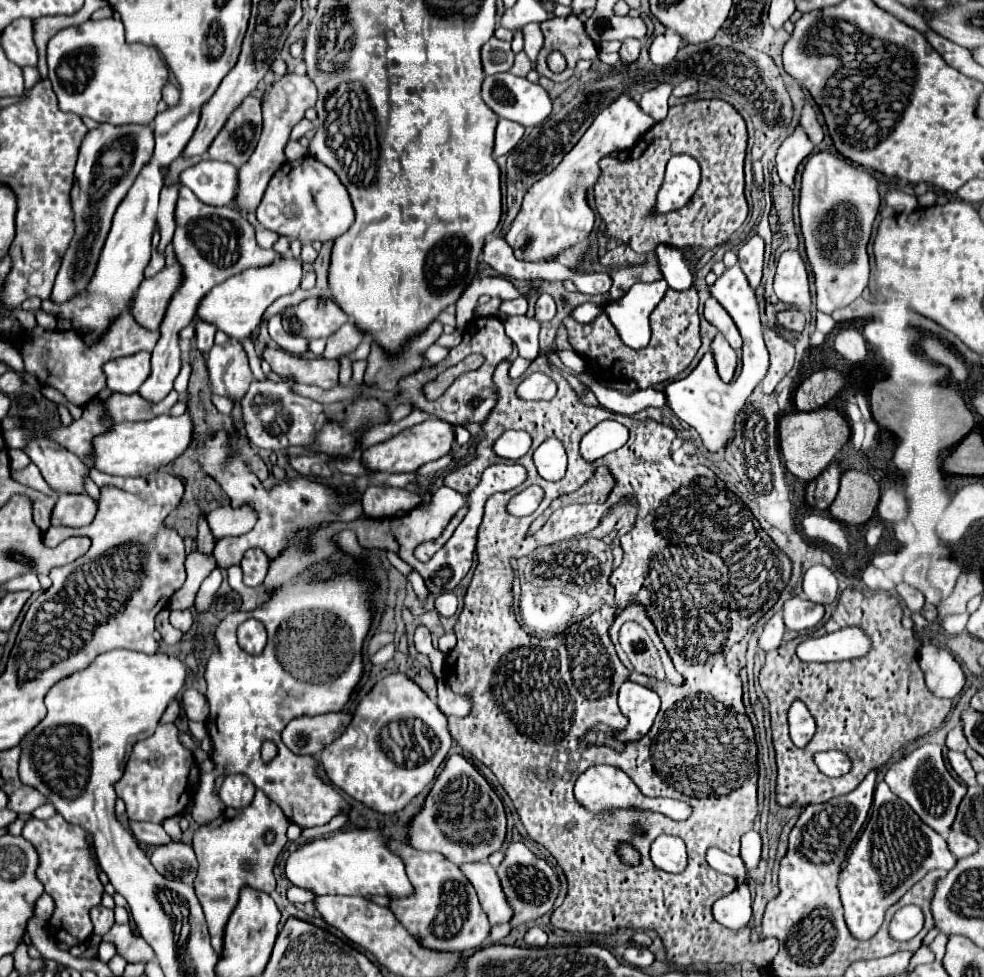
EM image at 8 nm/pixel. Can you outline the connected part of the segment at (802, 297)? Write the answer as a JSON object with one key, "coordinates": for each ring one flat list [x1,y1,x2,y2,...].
{"coordinates":[[787,250,781,254,777,262,773,288,777,298,787,306,795,306,795,308,811,306,809,276,799,250]]}

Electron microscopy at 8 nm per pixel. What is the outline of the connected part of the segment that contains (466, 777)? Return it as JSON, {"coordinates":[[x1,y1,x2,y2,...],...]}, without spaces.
{"coordinates":[[453,754,433,782,421,810,411,818,407,826,407,844,415,850,439,852,453,864,461,866,465,862,483,862,491,852,501,850,505,828,507,820,499,796,475,766,463,756]]}

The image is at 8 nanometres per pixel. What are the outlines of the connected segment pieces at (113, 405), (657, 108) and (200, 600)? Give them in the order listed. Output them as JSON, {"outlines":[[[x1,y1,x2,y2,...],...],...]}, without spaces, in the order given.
{"outlines":[[[171,390,161,402,151,402,143,398,139,392,133,394,121,394,121,392,111,392,107,400,103,400,105,408,105,422,143,422,157,418,161,414,167,414,171,406,179,400,177,390]],[[659,84,655,88,651,88,649,92,645,92,639,100,639,106,643,106,643,110,655,120,659,122,661,118,665,118,667,114,667,100,671,96,673,84]],[[215,568,215,570,203,580,203,584,201,584,199,592,197,592,197,598,195,598,195,610,197,610,197,614,203,614,203,612,209,610,215,594,217,594,217,590,219,590,219,586,221,586,221,580,223,580,223,576,221,576,221,570,219,570,219,568]]]}

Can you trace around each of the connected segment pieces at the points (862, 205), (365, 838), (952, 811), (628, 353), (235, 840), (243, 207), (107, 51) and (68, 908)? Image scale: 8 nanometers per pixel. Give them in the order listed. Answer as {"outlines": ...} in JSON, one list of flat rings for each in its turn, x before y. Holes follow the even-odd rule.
{"outlines":[[[829,152,811,154,807,158,801,178,799,214,807,258,815,274,815,302,819,312,831,314,837,308,849,306,867,288,867,242,879,212,879,202,877,178,869,172,857,170,849,160]],[[339,832,329,838,311,840,287,856,285,876,293,886,307,888,315,894,403,896,411,892,411,884,401,858,385,848,387,840,381,832]],[[923,744,915,748,911,754,905,754,899,760,895,760,885,774,885,782,889,784,891,792,905,800,929,828,947,838,951,824,955,822,957,806,965,796,967,788,963,788,963,784,959,784,943,764,939,744]],[[691,286,689,290,667,290,665,298,655,306,651,314,651,342,641,350,633,350,625,346,613,328,607,314,599,314,595,322,589,326,577,324,568,315,563,320,570,343,576,344,576,352,585,357,589,367,593,368,596,375,605,377,605,380,635,380,639,388,649,388,661,382,675,378,685,366,691,364,693,356,701,346,701,332,699,332,699,294,697,288],[605,360,605,371,603,368]],[[263,790,255,792,255,798,245,808,225,808,223,816,217,820,201,826,193,836,193,850,197,854,199,870,197,878,193,882,195,894,203,906,209,934,211,934,211,946,217,954,221,954,223,948,223,932,225,924,237,906,239,890,241,886,249,884,257,890,263,890,271,894,275,890,275,878,273,878,273,866,277,856,281,854,285,842,287,842,287,826,289,820,285,818,281,806,267,798],[267,832,275,832,273,842,269,844,265,840]],[[297,74,281,76,281,80,275,80,267,88,263,96,263,104,261,104,263,106,263,132,259,138,259,144,255,152,251,154,251,158,237,172,237,192,233,198,233,206,243,216,247,216,249,212,255,212,257,206,261,204,261,198,265,194,265,188,271,176,285,162,283,150,285,150,285,144,289,142,289,134,293,126,305,118,305,110,315,106,315,100,317,100,317,88,307,76,297,76]],[[115,18,99,22,87,20,81,26,59,30,47,44,47,68,63,112,89,116,97,122,113,126,151,124,161,100,161,88,169,80,161,54,153,46,127,44,121,20],[81,54,87,54,93,60,93,74,85,78,77,78,75,74,69,76,69,60],[63,66,67,66,67,74,63,74]],[[55,814,47,820,27,820,23,826,23,836,39,852,41,866,37,870,37,878,43,882,45,892,55,900,55,910,47,926,49,934,69,948,83,944,93,934,89,910,91,906,97,906,101,902,103,894,103,884,99,882,97,864,87,844,85,830,65,822,61,814]]]}

